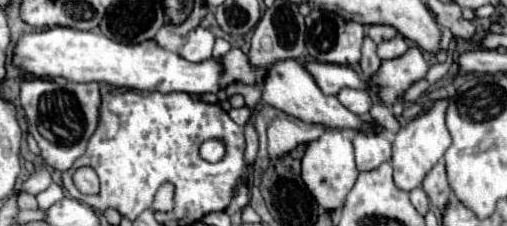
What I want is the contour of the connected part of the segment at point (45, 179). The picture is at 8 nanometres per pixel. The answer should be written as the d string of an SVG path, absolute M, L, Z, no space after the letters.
M39 167L39 169L35 169L35 173L21 185L21 189L23 191L27 191L27 193L41 193L41 191L45 191L49 185L51 185L51 173L45 169L45 167Z

